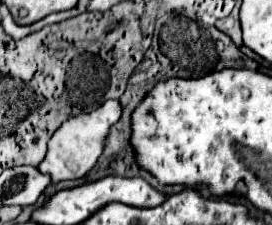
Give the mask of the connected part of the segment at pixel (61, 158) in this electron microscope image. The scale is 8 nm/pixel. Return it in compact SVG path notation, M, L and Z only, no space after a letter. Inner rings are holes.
M107 100L107 102L103 102L103 106L95 108L89 114L79 114L79 116L73 116L73 118L65 120L55 130L55 134L51 136L47 156L37 166L39 172L51 176L51 182L75 180L75 178L85 176L95 166L99 154L103 152L103 142L109 134L109 128L119 120L119 114L121 114L119 102L117 100Z

